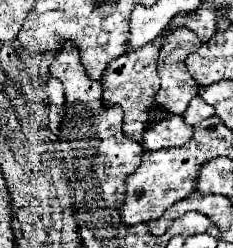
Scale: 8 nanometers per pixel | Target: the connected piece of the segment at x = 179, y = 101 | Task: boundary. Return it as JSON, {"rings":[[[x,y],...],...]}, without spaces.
{"rings":[[[178,27],[178,29],[174,29],[170,35],[164,37],[162,47],[160,47],[158,65],[156,65],[156,67],[158,67],[158,75],[160,75],[160,79],[162,79],[162,85],[160,85],[158,93],[154,95],[154,105],[164,107],[166,111],[170,111],[170,113],[174,113],[174,115],[182,115],[184,109],[186,109],[186,105],[188,105],[188,101],[198,95],[198,85],[196,85],[196,81],[190,77],[190,73],[186,71],[184,59],[186,59],[188,53],[196,51],[200,45],[202,45],[202,41],[200,41],[200,39],[196,37],[196,33],[190,31],[188,27]]]}

